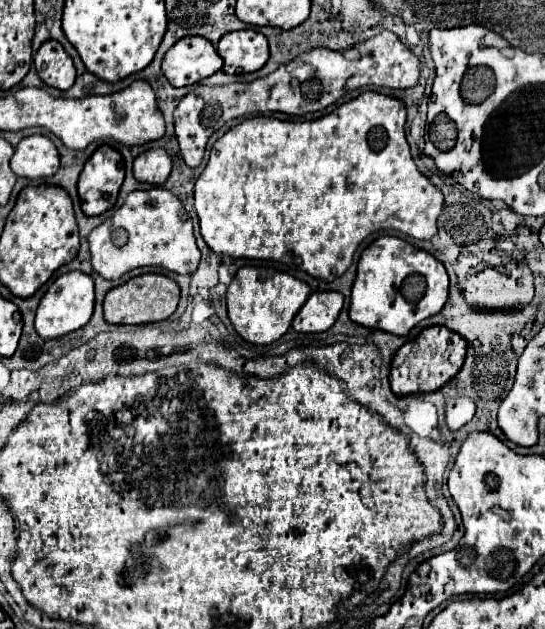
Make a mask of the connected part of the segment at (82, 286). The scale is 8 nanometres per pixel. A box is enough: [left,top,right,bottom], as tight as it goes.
[35,272,95,340]

